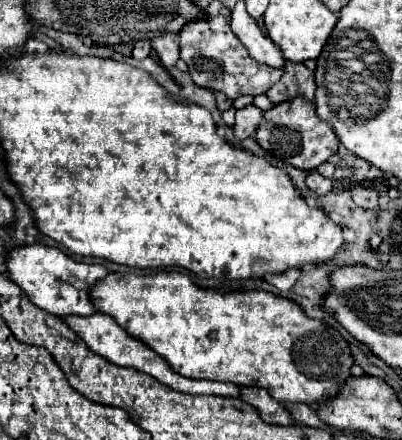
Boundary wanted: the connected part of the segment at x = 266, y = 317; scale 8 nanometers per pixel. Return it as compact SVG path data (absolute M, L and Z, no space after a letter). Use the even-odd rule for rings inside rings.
M179 272L153 276L107 274L93 284L89 298L97 312L111 316L129 336L153 348L181 376L231 382L237 386L261 386L277 402L317 404L333 398L341 384L351 378L353 356L345 338L323 320L309 318L295 302L265 290L213 290L199 288Z

